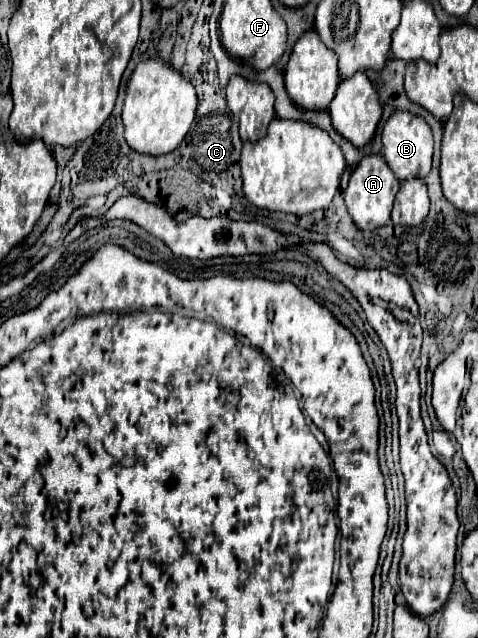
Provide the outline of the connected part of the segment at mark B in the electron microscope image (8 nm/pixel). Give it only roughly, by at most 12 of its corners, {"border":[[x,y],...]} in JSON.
{"border":[[394,112],[382,156],[400,182],[430,174],[434,140],[420,116]]}

